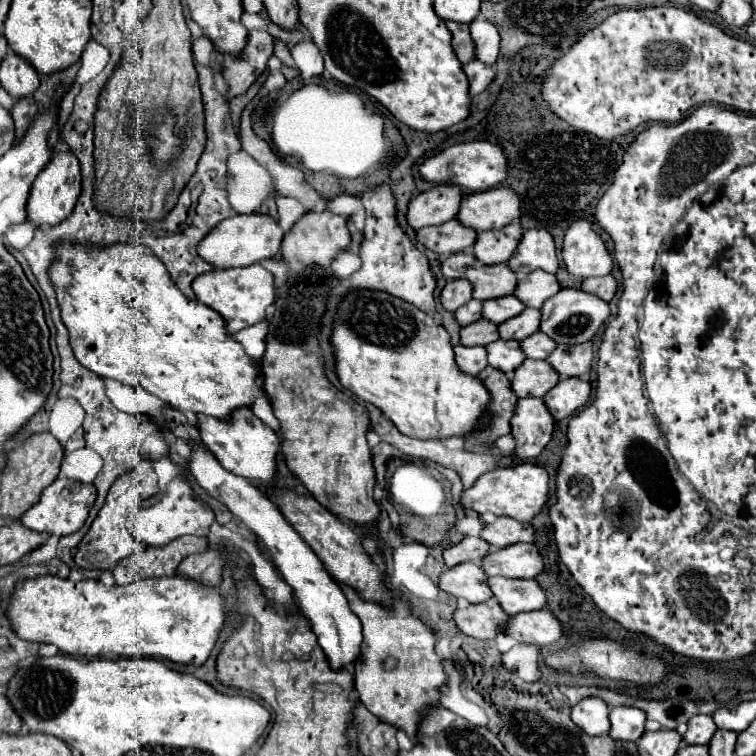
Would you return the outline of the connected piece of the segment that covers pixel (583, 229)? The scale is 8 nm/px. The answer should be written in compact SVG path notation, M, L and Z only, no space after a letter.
M576 220L566 230L566 236L564 236L564 242L562 242L562 260L564 260L566 270L572 276L578 276L578 278L606 276L606 274L612 272L610 252L606 250L606 244L602 242L602 238L592 230L592 224L588 220Z

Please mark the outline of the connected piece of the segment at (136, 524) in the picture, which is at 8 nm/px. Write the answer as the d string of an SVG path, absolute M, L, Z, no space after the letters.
M176 478L168 484L166 494L156 494L144 500L132 520L132 534L144 546L164 546L180 536L208 536L208 528L214 522L214 512L196 502L196 494L186 478Z

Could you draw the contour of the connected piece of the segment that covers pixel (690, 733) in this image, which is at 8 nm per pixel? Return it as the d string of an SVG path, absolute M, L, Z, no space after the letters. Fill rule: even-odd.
M692 716L688 722L688 730L682 736L682 740L686 744L706 744L708 738L712 738L712 734L716 732L716 724L712 722L712 716Z

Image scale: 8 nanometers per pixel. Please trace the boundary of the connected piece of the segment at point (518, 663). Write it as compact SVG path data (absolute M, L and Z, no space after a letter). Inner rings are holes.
M516 644L502 654L502 664L506 670L520 676L524 682L534 682L540 678L540 654L538 646Z

